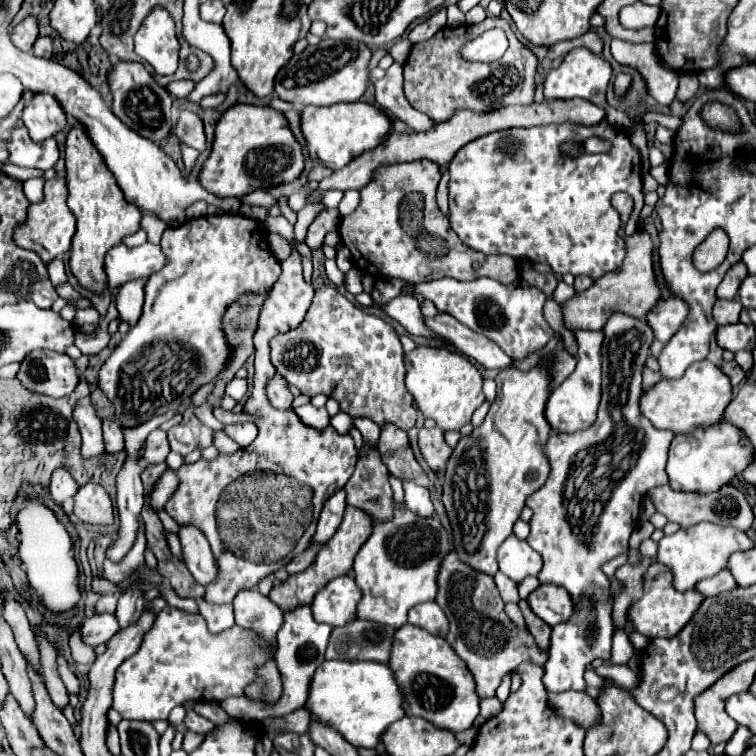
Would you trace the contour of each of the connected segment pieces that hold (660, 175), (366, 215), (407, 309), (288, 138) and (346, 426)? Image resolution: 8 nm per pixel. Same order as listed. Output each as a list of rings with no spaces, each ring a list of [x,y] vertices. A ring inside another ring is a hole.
[[[663,163],[657,167],[651,167],[649,173],[658,184],[666,185],[669,180],[669,164]]]
[[[416,160],[382,166],[372,182],[360,190],[360,206],[340,222],[340,238],[350,248],[358,268],[372,276],[404,278],[408,282],[426,282],[444,276],[456,280],[474,280],[488,276],[510,284],[518,278],[518,262],[512,256],[486,256],[460,242],[450,228],[448,218],[436,204],[436,186],[440,170],[434,162]],[[422,218],[422,230],[420,230]]]
[[[412,296],[394,298],[394,300],[390,300],[390,304],[386,304],[382,310],[384,310],[390,318],[398,320],[398,322],[408,330],[408,334],[412,334],[412,336],[438,338],[436,334],[432,334],[432,330],[426,328],[424,318],[422,318],[422,314],[420,314],[420,304],[418,304],[416,298],[412,298]]]
[[[234,104],[216,124],[214,146],[210,158],[200,172],[200,184],[224,198],[244,196],[254,190],[270,190],[280,184],[296,180],[304,172],[302,146],[294,138],[286,116],[272,106]]]
[[[338,412],[336,416],[332,416],[330,424],[334,426],[334,430],[338,430],[338,434],[348,434],[354,428],[354,418],[346,412]]]

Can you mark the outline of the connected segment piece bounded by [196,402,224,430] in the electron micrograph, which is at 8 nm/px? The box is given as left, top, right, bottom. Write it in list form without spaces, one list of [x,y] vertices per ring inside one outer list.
[[[204,402],[202,406],[198,406],[198,408],[196,408],[196,416],[198,416],[208,428],[212,428],[212,430],[222,430],[222,428],[224,428],[224,424],[212,414],[210,402]]]

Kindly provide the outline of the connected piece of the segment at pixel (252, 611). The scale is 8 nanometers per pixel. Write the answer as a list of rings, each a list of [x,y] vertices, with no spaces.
[[[256,588],[242,590],[234,598],[234,618],[238,626],[256,630],[262,642],[268,644],[268,650],[276,644],[276,634],[282,626],[282,612],[276,610],[276,604],[262,596]]]

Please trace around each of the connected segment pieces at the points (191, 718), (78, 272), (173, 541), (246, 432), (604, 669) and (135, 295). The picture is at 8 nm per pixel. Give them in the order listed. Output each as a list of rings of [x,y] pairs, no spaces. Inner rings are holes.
[[[186,714],[184,718],[184,726],[186,730],[192,730],[192,732],[200,732],[200,734],[208,734],[214,730],[214,724],[198,714]]]
[[[74,124],[66,140],[66,180],[70,192],[68,208],[76,216],[76,234],[72,238],[68,262],[70,272],[84,290],[102,294],[108,288],[104,256],[110,248],[118,246],[122,238],[134,234],[140,228],[140,210],[124,198],[114,174],[108,170],[104,158],[88,140],[88,134],[80,124]]]
[[[164,531],[164,535],[166,538],[167,545],[171,552],[180,560],[183,562],[182,557],[182,550],[181,550],[181,544],[179,541],[179,538],[176,534]]]
[[[232,424],[232,426],[226,426],[224,432],[232,440],[236,440],[242,448],[246,448],[246,446],[250,446],[254,442],[254,438],[258,434],[258,428],[256,428],[256,424]]]
[[[604,663],[595,670],[601,670],[601,676],[614,680],[617,686],[631,689],[638,685],[638,677],[628,665],[610,664]]]
[[[132,280],[132,282],[126,282],[122,288],[120,288],[120,294],[118,294],[118,312],[120,312],[120,318],[124,322],[128,322],[130,326],[136,324],[136,320],[140,318],[142,314],[142,304],[144,304],[144,280]]]

